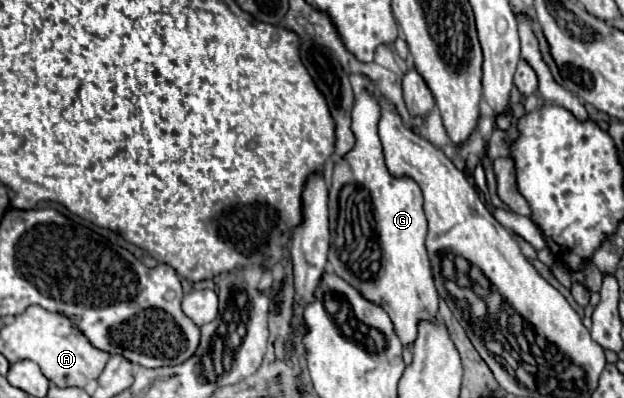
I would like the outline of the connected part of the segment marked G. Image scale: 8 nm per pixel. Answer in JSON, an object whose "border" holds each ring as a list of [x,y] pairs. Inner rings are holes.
{"border":[[[363,90],[355,98],[353,106],[353,132],[357,138],[355,148],[341,158],[341,164],[335,164],[331,190],[329,190],[329,228],[331,228],[331,244],[329,244],[329,264],[331,270],[351,284],[365,300],[381,306],[393,326],[395,334],[403,346],[411,348],[417,340],[419,320],[433,322],[439,316],[439,296],[433,284],[431,266],[425,250],[427,236],[427,220],[423,214],[423,194],[421,188],[411,178],[393,178],[387,172],[381,142],[377,136],[377,120],[381,116],[379,104],[373,94]]]}

